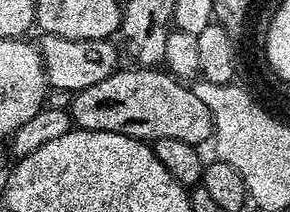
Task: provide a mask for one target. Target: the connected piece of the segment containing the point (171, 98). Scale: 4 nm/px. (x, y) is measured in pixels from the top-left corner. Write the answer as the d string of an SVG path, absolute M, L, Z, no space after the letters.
M120 67L105 82L74 93L69 111L76 129L84 132L125 134L135 140L154 142L161 138L178 138L196 146L210 141L215 134L209 106L193 94L182 79L158 67Z

